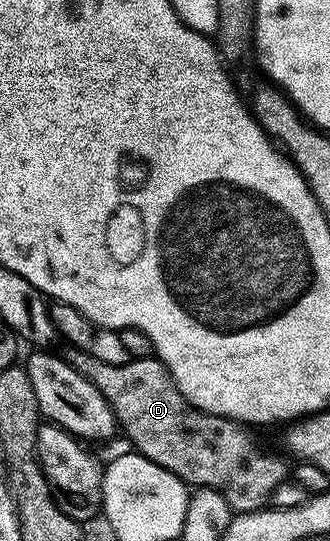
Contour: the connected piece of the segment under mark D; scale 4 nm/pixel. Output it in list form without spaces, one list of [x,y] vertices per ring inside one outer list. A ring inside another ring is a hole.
[[[69,347],[64,350],[63,356],[66,361],[68,361],[69,366],[71,366],[75,371],[79,371],[79,375],[83,375],[87,380],[91,382],[95,387],[99,387],[99,391],[103,395],[103,399],[107,399],[107,403],[115,411],[117,416],[117,424],[129,436],[129,441],[134,450],[140,453],[141,456],[146,457],[151,463],[155,463],[159,467],[163,467],[167,471],[171,471],[179,478],[181,481],[185,482],[186,486],[196,487],[197,489],[214,489],[219,495],[225,497],[227,503],[230,505],[234,514],[240,515],[243,513],[255,513],[264,508],[266,508],[267,502],[273,496],[273,490],[277,488],[277,484],[273,481],[267,480],[267,475],[265,474],[266,467],[274,464],[275,457],[271,454],[265,454],[264,451],[257,446],[257,441],[252,437],[250,430],[246,426],[236,422],[228,421],[226,417],[213,417],[210,413],[205,413],[201,409],[196,409],[189,402],[188,399],[183,395],[183,391],[179,391],[179,387],[175,383],[175,379],[171,375],[171,371],[163,364],[163,362],[158,361],[156,356],[143,359],[142,361],[132,360],[125,364],[123,367],[111,367],[111,363],[99,363],[99,359],[91,359],[91,355],[86,353],[80,353],[77,349]]]

